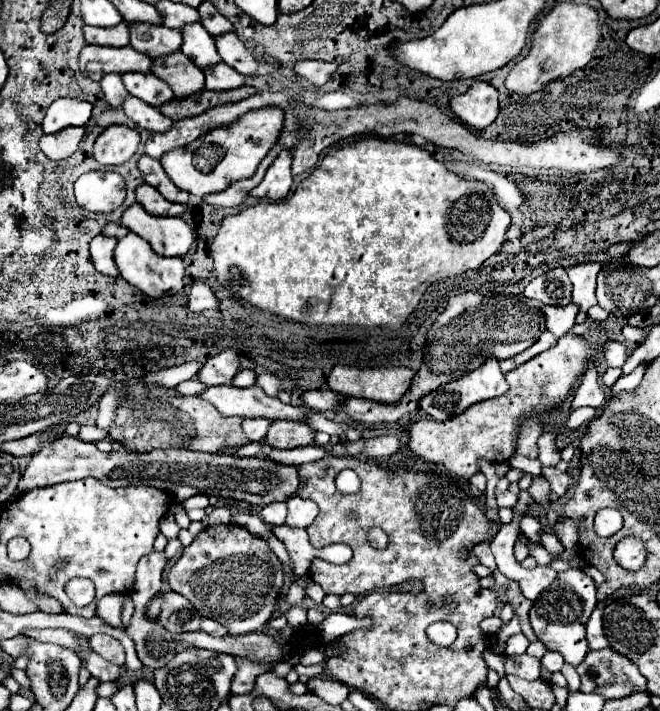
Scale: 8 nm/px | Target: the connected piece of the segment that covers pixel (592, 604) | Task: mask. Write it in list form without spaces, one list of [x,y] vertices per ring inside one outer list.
[[[567,569],[561,571],[557,579],[551,583],[551,587],[547,587],[547,591],[543,591],[543,595],[539,595],[539,599],[533,601],[533,607],[529,611],[531,627],[539,641],[543,641],[547,649],[559,651],[565,657],[565,661],[573,667],[577,667],[589,651],[585,639],[585,625],[597,607],[595,593],[595,581],[583,569]]]

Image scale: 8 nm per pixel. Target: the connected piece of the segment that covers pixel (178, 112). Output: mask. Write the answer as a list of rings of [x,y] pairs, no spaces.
[[[243,85],[243,87],[237,87],[237,89],[227,89],[227,91],[209,91],[209,89],[201,89],[189,97],[173,97],[171,101],[163,103],[161,113],[167,115],[169,119],[173,121],[179,121],[179,119],[185,119],[185,117],[193,117],[193,115],[199,115],[203,111],[207,111],[207,107],[213,107],[215,103],[231,103],[235,99],[243,99],[245,95],[255,95],[255,87],[249,87],[249,85]]]

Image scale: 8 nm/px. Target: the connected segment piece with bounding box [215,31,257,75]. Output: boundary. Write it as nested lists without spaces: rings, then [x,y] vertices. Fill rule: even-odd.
[[[233,31],[217,35],[215,45],[217,45],[217,53],[221,55],[221,59],[227,65],[231,65],[235,71],[239,71],[241,75],[257,73],[257,61],[253,59],[253,55],[247,51],[247,47],[239,41],[239,37]]]

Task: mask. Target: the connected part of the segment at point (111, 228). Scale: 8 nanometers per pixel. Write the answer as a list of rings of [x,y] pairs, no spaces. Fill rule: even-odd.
[[[107,223],[103,229],[103,235],[115,237],[115,239],[123,239],[123,235],[127,235],[127,233],[129,233],[129,229],[123,227],[121,223]]]

